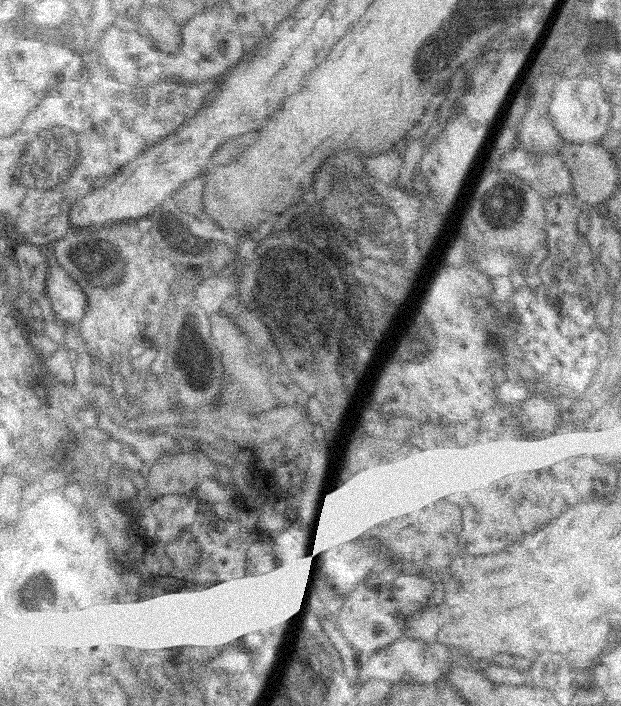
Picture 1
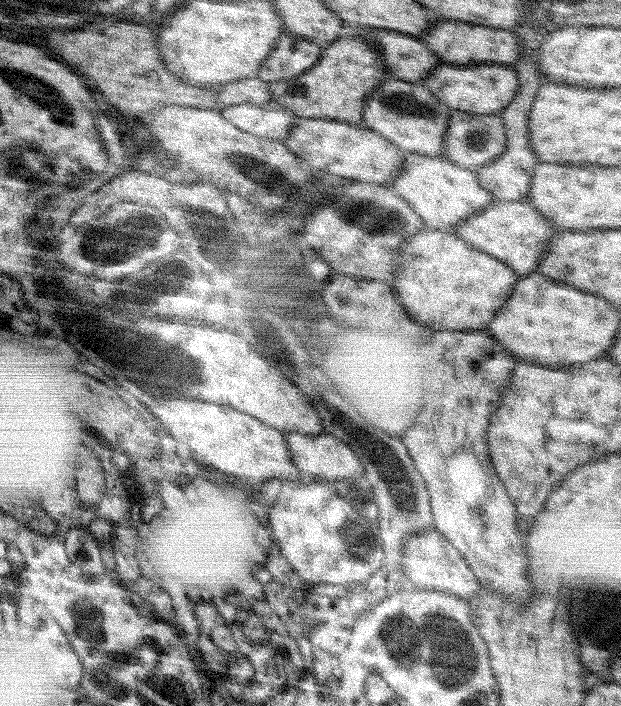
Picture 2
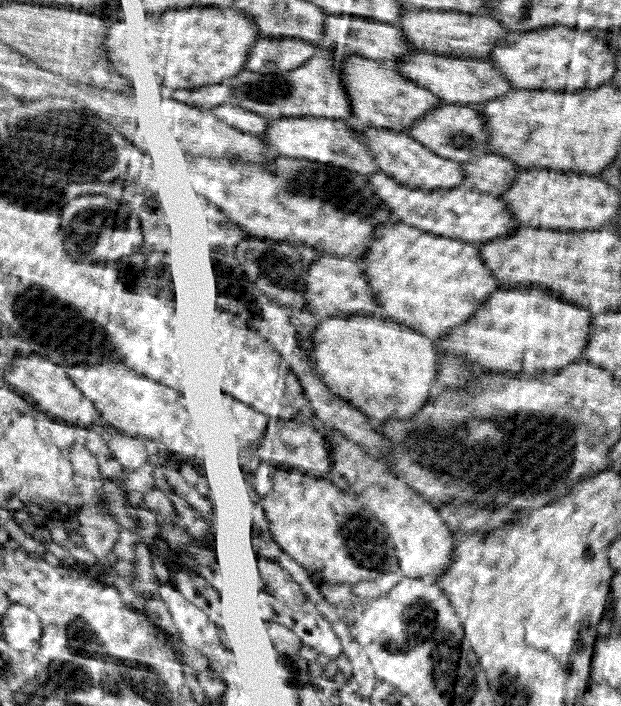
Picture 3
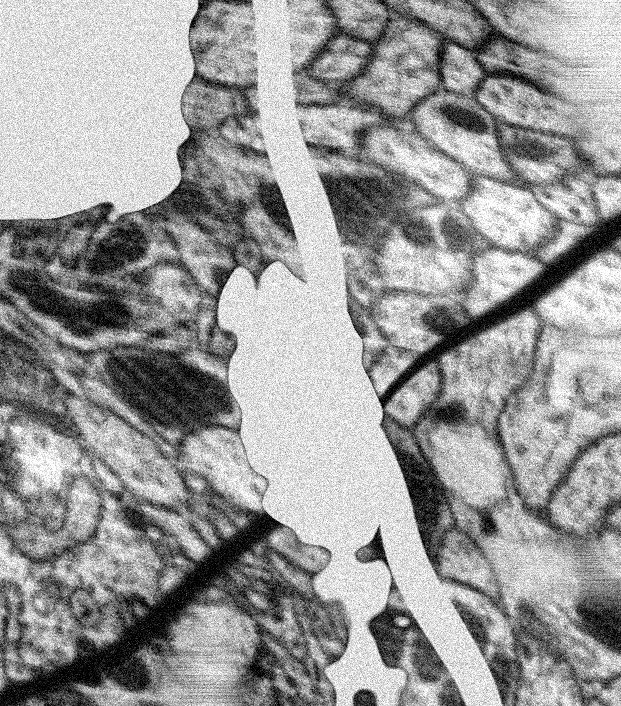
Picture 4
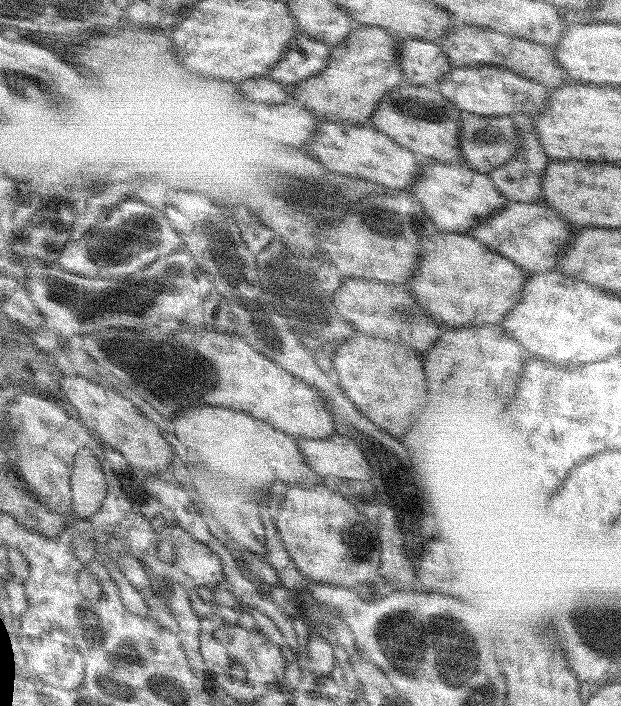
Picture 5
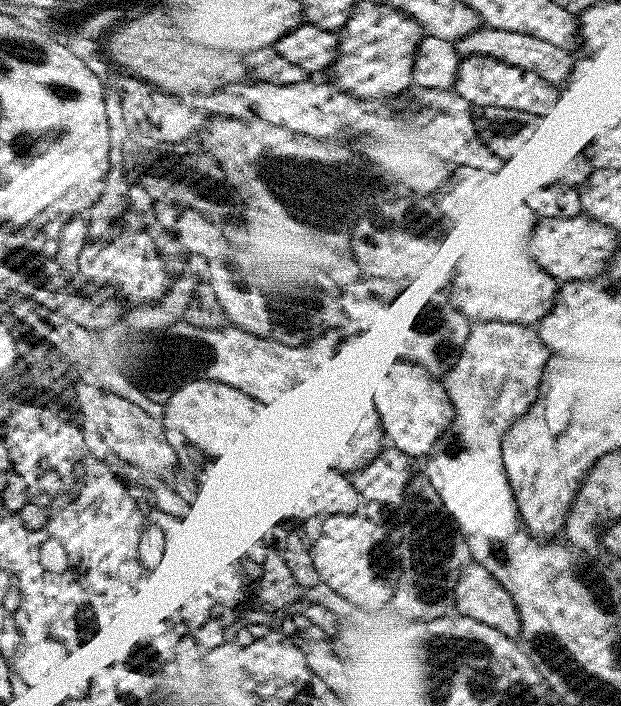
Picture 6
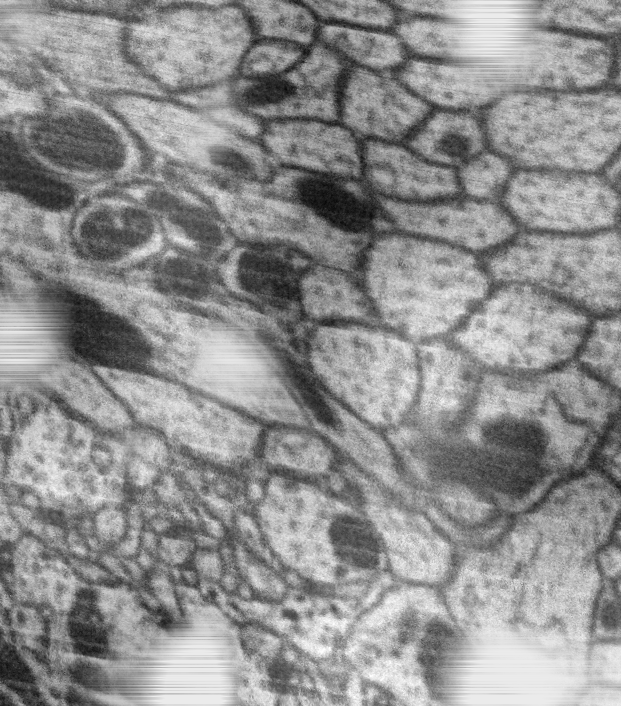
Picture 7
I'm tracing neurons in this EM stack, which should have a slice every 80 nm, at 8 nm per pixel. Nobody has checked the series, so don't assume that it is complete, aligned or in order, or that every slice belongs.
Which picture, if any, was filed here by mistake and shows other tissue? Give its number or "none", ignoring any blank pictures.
1

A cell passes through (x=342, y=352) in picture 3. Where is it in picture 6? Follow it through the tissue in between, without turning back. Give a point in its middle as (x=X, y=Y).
(x=415, y=409)

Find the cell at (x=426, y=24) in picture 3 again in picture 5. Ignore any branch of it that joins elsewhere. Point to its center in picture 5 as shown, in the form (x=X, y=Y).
(x=469, y=45)

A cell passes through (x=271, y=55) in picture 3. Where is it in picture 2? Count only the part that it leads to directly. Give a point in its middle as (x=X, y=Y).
(x=293, y=56)

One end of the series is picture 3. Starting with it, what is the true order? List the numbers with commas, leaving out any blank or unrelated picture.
3, 7, 2, 5, 4, 6

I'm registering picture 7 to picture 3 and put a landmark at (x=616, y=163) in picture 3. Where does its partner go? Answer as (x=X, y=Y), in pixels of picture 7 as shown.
(x=600, y=166)

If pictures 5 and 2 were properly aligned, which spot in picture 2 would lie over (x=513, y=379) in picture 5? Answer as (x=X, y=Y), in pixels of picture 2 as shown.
(x=513, y=379)

